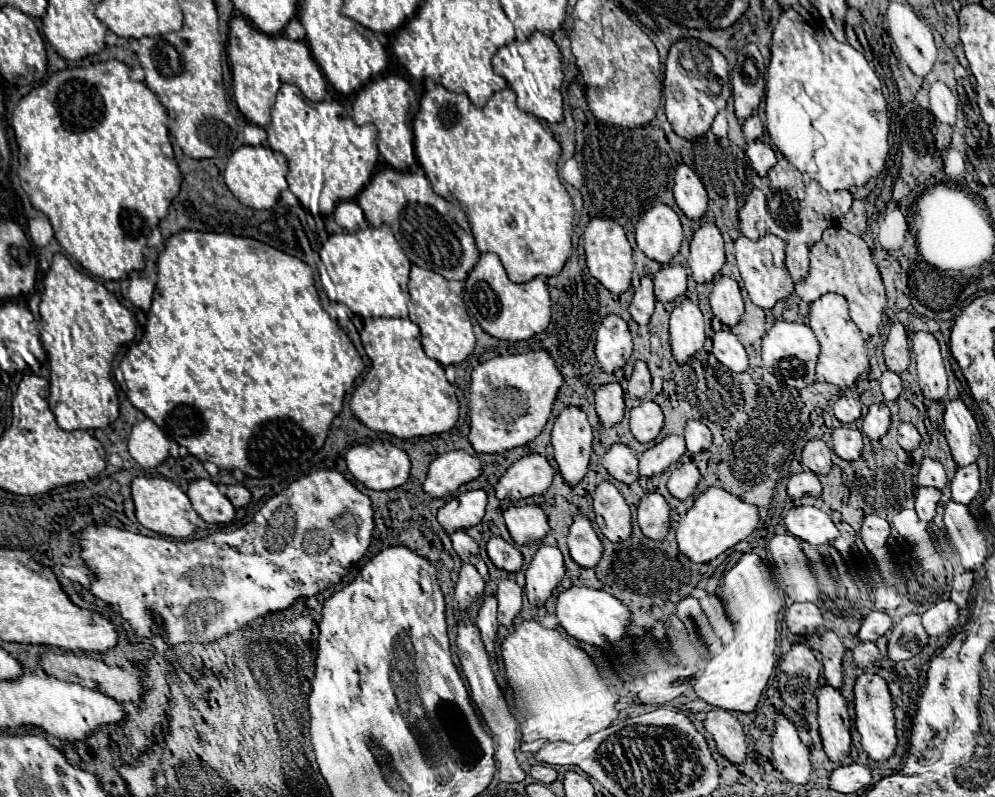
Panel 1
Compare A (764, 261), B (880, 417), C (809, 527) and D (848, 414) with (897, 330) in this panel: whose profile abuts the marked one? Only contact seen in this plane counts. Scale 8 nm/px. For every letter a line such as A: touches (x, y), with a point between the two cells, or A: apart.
A: apart
B: apart
C: apart
D: apart

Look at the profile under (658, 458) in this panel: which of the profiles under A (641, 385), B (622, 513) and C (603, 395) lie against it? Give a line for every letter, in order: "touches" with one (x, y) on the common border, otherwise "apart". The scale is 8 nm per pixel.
A: apart
B: apart
C: apart

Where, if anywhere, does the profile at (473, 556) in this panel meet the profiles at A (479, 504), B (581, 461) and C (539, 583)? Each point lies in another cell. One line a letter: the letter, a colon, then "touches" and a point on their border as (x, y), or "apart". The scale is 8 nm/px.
A: touches (457, 529)
B: apart
C: apart

